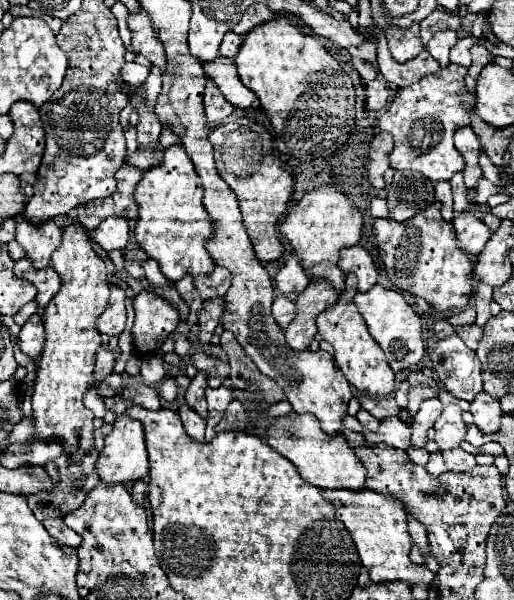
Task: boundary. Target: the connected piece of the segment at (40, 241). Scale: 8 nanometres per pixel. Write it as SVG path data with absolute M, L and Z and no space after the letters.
M16 216L16 240L38 270L50 264L50 256L58 248L60 236L62 230L52 220L42 222L42 226L34 226L32 222L26 222L26 218Z

